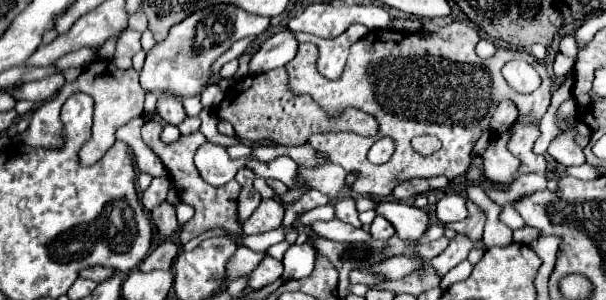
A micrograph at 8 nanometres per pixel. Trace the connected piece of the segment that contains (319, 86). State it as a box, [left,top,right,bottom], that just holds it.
[285,22,552,198]

